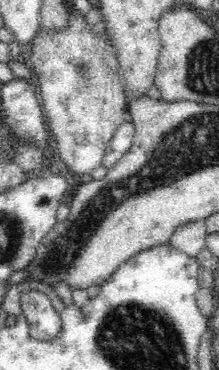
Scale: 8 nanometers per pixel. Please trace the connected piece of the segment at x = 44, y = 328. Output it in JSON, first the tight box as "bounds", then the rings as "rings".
{"bounds":[21,291,62,342],"rings":[[[31,291],[21,299],[21,303],[28,321],[29,335],[41,342],[55,340],[62,329],[62,321],[55,308],[45,303],[45,297],[41,293]]]}

